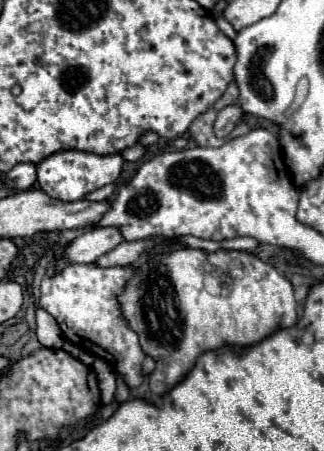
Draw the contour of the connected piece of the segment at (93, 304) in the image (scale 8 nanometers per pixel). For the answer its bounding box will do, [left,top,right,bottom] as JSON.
[39,264,145,388]

